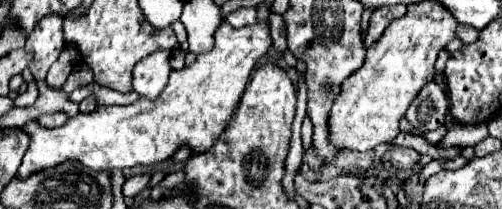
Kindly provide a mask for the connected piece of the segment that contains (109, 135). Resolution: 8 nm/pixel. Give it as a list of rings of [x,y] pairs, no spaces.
[[[221,22],[213,38],[215,44],[209,52],[197,54],[191,66],[171,72],[165,90],[155,100],[139,98],[127,106],[97,106],[91,114],[77,114],[59,128],[45,128],[37,120],[17,126],[29,134],[29,148],[17,178],[29,178],[67,160],[81,162],[91,170],[109,172],[159,164],[181,146],[187,146],[193,154],[209,152],[231,120],[251,70],[272,44],[269,27],[263,23],[234,28],[229,22]]]

